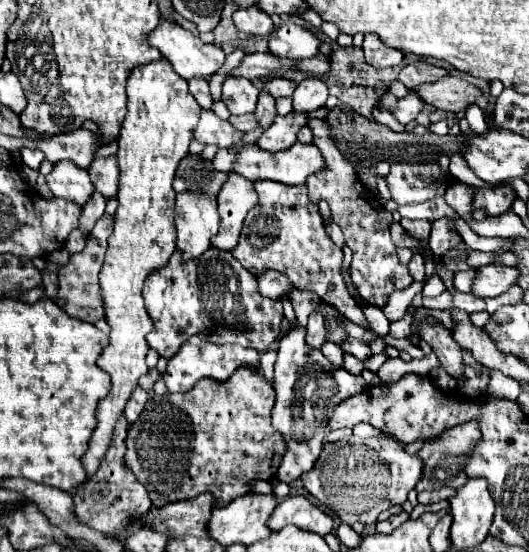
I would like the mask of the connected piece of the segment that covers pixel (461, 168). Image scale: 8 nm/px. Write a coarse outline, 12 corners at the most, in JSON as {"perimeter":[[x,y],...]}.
{"perimeter":[[459,153],[450,156],[449,172],[468,185],[482,187]]}

